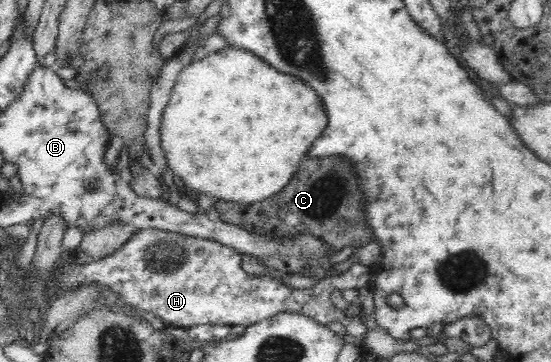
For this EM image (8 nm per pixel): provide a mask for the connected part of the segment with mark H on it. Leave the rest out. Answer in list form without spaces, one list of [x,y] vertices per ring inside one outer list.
[[[140,229],[122,244],[114,254],[100,258],[89,263],[78,263],[76,255],[72,260],[64,263],[57,270],[55,279],[51,285],[58,290],[66,290],[72,286],[78,286],[82,282],[94,281],[98,284],[109,286],[112,292],[118,292],[123,296],[126,304],[136,308],[152,312],[154,316],[161,318],[165,327],[178,327],[188,329],[202,324],[243,324],[246,327],[260,322],[262,319],[273,317],[279,312],[298,313],[316,319],[319,323],[327,325],[329,322],[341,322],[349,334],[362,341],[366,338],[368,328],[360,316],[348,317],[343,310],[336,308],[330,301],[330,294],[336,290],[356,288],[357,290],[372,280],[370,267],[360,263],[354,263],[341,275],[326,276],[310,288],[294,289],[283,282],[274,280],[271,276],[252,276],[241,265],[241,254],[230,246],[210,239],[187,236],[182,233],[160,231],[159,229]]]

